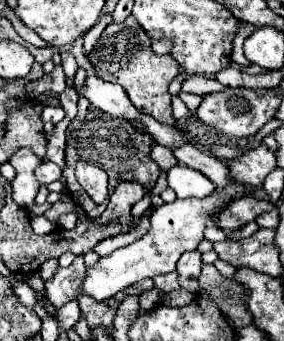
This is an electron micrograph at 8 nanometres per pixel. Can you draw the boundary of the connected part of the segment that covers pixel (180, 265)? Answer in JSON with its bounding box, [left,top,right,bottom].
[177,249,201,293]

